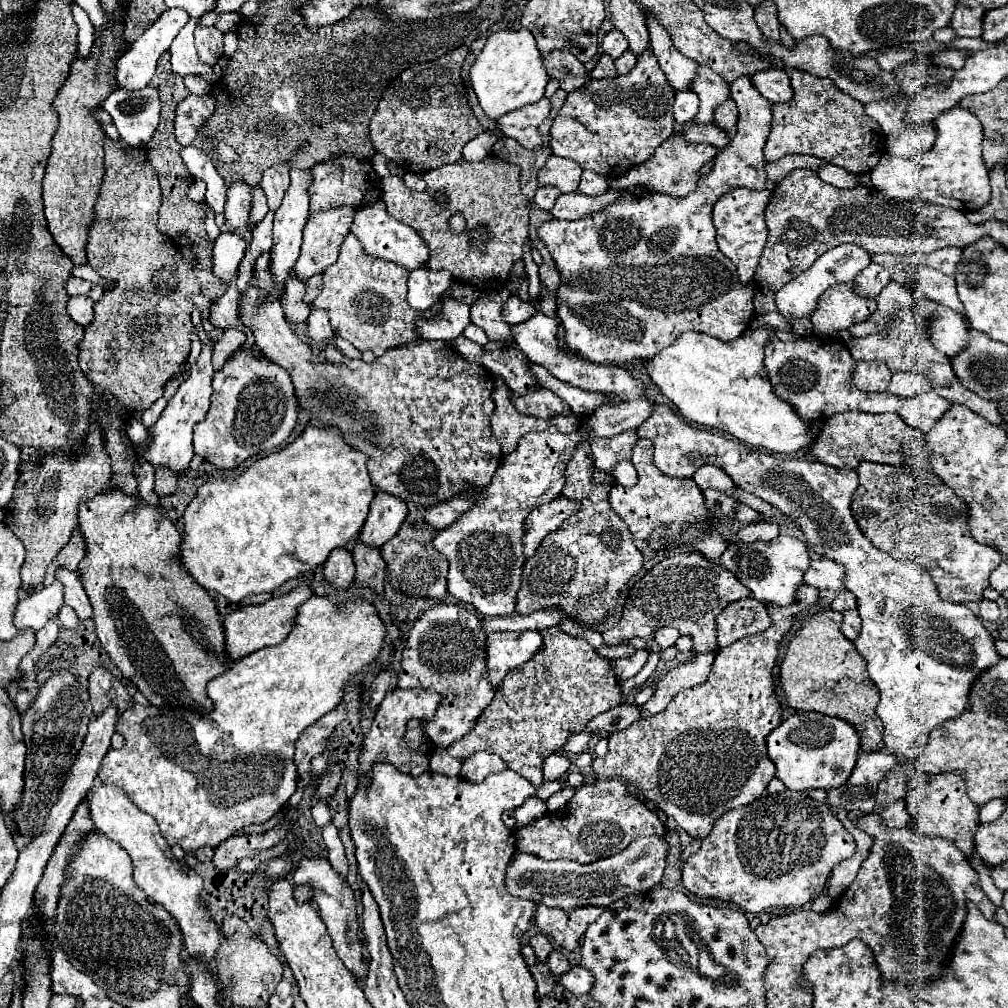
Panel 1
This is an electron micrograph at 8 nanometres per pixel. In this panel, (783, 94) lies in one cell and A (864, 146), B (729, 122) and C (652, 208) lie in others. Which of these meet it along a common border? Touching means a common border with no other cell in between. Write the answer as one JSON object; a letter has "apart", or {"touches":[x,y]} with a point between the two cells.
{"A":{"touches":[792,92]},"B":"apart","C":{"touches":[758,91]}}

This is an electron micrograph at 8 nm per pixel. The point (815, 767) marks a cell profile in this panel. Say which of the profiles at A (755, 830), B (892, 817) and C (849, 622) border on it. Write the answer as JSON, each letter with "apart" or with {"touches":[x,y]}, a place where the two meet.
{"A":{"touches":[796,790]},"B":"apart","C":"apart"}

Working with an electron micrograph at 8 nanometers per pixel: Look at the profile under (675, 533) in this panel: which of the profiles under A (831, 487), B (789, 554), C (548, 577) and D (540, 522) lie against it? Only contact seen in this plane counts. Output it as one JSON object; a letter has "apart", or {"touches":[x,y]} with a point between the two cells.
{"A":{"touches":[657,466]},"B":{"touches":[723,551]},"C":{"touches":[619,516]},"D":"apart"}

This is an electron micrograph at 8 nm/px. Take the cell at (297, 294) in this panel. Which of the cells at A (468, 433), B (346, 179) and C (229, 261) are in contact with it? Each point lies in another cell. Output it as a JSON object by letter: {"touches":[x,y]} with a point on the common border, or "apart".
{"A":{"touches":[283,315]},"B":"apart","C":"apart"}

